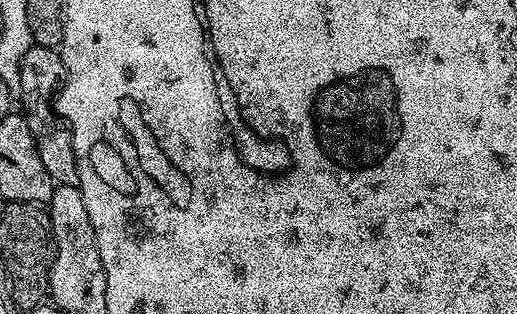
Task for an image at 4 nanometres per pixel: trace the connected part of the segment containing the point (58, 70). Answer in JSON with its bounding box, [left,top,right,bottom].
[21,44,79,186]

